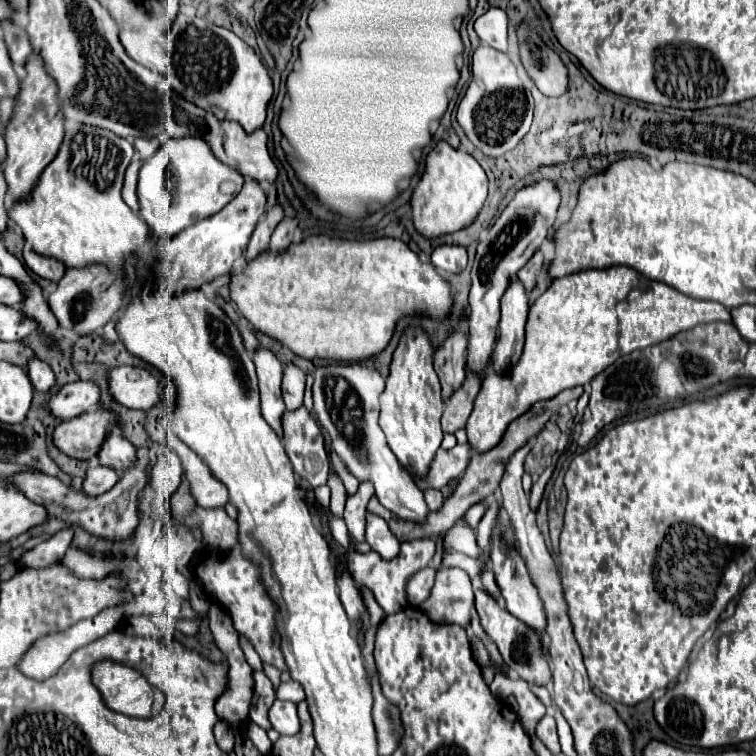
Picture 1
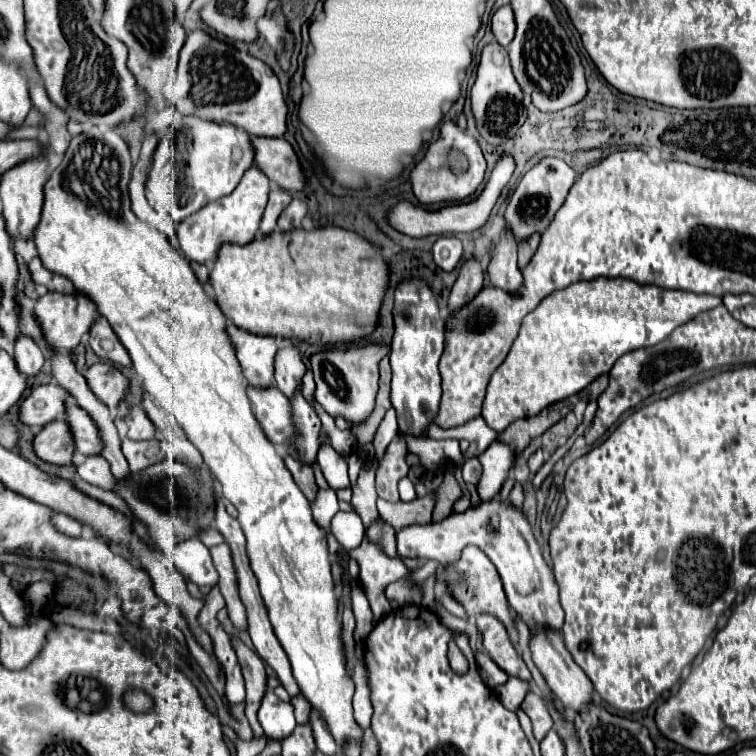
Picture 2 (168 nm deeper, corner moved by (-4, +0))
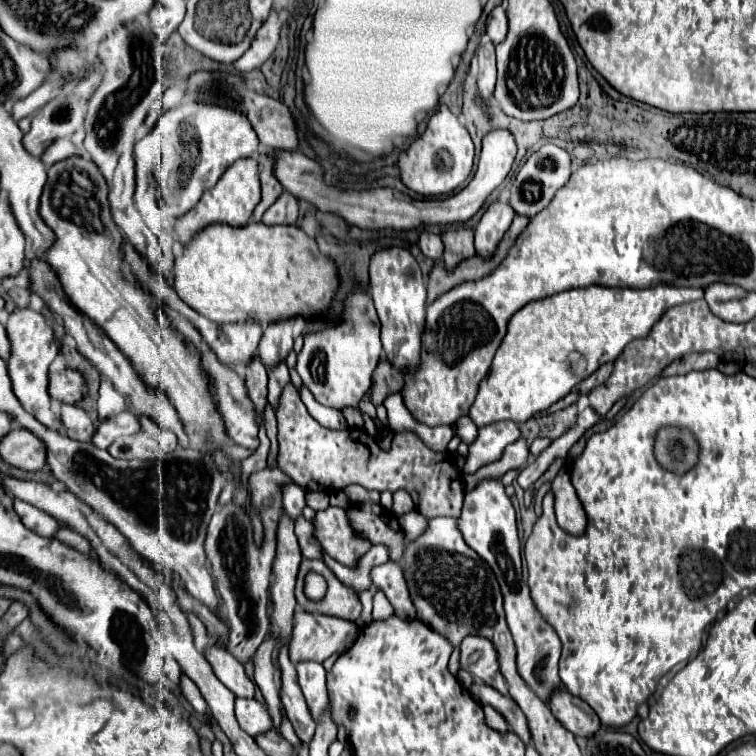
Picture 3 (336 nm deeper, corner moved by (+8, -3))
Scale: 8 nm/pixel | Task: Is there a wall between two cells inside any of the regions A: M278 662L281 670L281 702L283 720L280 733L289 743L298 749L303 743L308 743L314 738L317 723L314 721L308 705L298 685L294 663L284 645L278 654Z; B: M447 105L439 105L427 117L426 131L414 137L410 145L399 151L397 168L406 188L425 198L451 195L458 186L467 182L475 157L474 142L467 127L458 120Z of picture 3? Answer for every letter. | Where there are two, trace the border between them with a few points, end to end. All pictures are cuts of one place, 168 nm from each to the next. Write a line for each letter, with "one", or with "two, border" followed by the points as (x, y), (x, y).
A: two, border (283, 706), (286, 717), (295, 734), (302, 741)
B: one

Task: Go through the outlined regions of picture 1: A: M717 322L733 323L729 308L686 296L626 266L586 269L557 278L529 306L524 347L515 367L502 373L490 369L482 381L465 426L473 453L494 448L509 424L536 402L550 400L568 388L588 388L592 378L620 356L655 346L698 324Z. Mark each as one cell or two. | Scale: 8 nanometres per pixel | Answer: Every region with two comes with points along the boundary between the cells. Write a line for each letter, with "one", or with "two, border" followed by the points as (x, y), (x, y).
A: one

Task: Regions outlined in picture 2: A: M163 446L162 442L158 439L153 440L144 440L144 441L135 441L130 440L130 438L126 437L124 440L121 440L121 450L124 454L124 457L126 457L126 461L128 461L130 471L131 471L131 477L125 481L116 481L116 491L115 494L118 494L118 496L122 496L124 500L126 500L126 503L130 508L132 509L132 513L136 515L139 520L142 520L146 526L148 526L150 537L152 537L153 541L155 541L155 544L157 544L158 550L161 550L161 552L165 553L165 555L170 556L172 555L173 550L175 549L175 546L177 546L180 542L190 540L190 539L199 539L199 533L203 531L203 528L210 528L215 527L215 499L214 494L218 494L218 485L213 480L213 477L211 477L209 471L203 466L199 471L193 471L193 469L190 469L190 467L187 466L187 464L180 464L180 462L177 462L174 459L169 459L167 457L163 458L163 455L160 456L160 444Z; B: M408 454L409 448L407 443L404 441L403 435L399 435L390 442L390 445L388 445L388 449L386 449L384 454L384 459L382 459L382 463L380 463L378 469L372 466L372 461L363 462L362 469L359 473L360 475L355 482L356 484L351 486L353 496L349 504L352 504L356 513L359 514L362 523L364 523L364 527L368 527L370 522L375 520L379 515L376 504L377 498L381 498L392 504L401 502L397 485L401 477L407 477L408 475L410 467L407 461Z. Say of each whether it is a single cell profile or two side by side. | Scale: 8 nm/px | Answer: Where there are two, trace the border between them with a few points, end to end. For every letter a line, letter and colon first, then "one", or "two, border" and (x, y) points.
A: two, border (162, 457), (157, 463), (153, 463), (137, 473), (131, 473)
B: two, border (376, 469), (374, 473), (374, 489), (379, 497)

